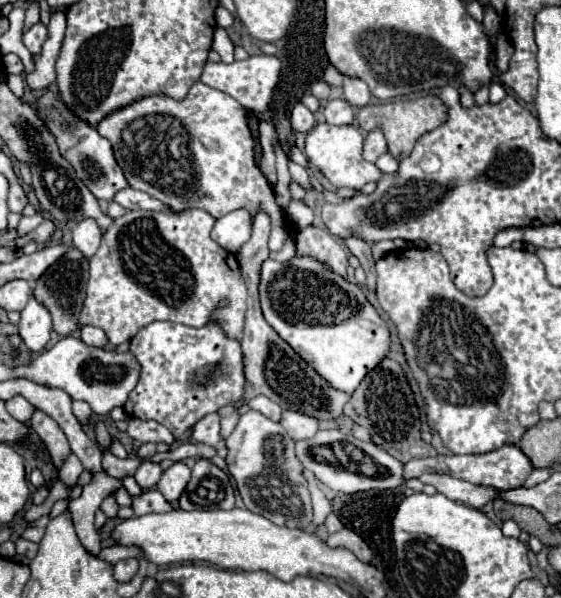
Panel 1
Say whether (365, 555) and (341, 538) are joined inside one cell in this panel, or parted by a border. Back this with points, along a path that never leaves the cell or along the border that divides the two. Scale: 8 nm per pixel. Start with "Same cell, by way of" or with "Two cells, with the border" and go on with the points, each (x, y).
Same cell, by way of (354, 546)

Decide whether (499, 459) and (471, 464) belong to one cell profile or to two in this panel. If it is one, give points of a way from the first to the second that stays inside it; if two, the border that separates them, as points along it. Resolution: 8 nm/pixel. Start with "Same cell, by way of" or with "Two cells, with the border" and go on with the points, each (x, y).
Same cell, by way of (482, 460)

